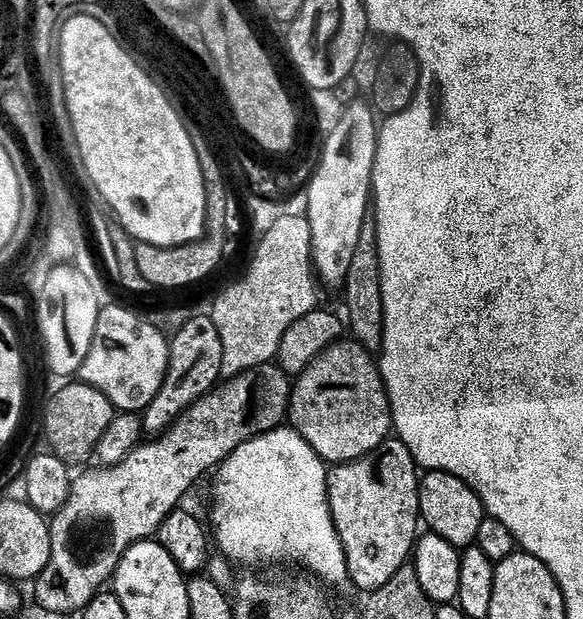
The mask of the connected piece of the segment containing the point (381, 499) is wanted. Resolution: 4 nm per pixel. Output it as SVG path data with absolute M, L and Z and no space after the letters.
M390 438L366 456L350 460L348 464L336 465L329 473L329 515L343 542L352 587L362 588L362 593L368 594L391 582L391 578L395 578L395 574L406 567L415 551L419 539L417 524L419 528L421 520L419 465L405 443Z

